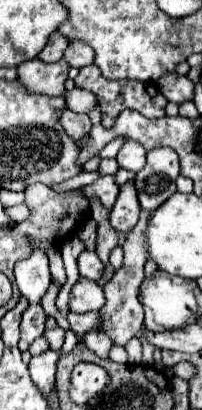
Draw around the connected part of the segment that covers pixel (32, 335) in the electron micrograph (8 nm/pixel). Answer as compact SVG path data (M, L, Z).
M30 304L28 310L23 313L20 323L20 339L18 348L24 352L28 346L40 338L44 332L44 310L40 304Z

